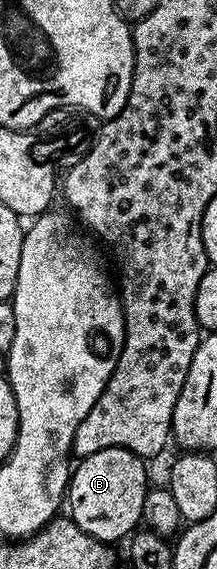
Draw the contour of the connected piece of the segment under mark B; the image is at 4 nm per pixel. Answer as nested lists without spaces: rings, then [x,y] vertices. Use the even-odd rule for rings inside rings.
[[[103,448],[80,459],[72,467],[67,491],[67,514],[73,523],[92,538],[106,544],[128,539],[142,521],[146,459],[123,448]]]

